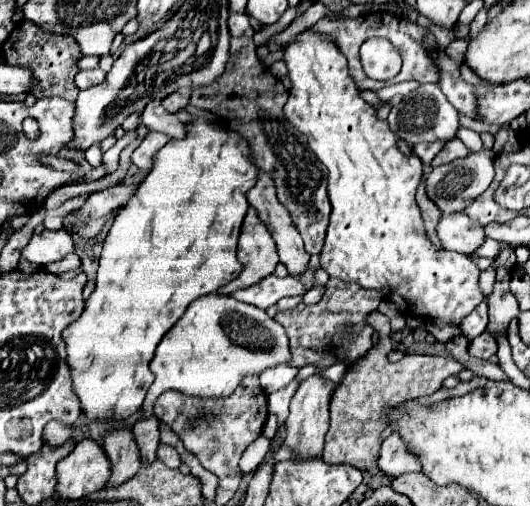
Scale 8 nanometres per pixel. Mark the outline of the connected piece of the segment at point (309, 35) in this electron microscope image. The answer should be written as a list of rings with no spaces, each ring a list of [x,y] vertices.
[[[307,28],[283,50],[291,81],[289,100],[283,108],[285,118],[307,136],[309,148],[329,170],[327,180],[333,212],[319,254],[321,268],[343,282],[357,282],[359,286],[381,292],[385,300],[397,304],[401,314],[461,324],[461,320],[485,300],[477,284],[481,270],[467,254],[437,248],[425,234],[423,218],[415,202],[415,190],[423,174],[421,160],[409,158],[399,150],[397,134],[389,130],[387,120],[377,118],[377,108],[361,98],[361,92],[349,74],[347,58],[327,34],[317,34],[313,28]]]

